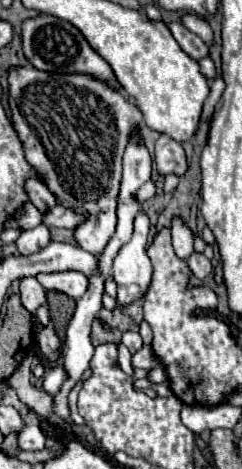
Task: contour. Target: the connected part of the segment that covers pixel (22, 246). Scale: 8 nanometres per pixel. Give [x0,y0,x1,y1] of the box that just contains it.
[16,225,50,255]

